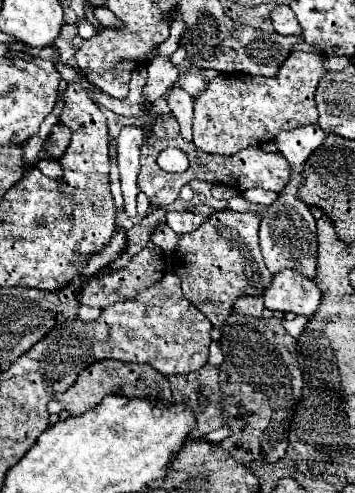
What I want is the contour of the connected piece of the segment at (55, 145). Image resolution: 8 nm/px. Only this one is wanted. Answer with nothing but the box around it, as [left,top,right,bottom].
[44,124,70,158]

